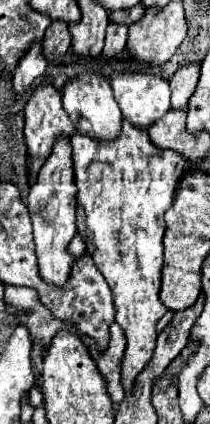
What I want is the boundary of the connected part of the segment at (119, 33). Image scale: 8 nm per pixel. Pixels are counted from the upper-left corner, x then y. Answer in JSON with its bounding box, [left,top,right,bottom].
[102,23,128,59]

